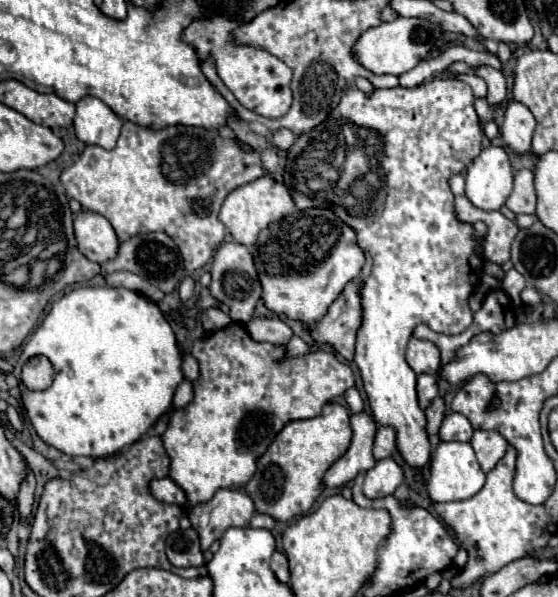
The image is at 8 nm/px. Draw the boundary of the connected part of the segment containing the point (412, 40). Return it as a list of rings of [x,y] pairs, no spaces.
[[[396,18],[394,22],[382,22],[376,28],[366,30],[356,46],[354,46],[354,54],[358,56],[358,60],[362,62],[362,66],[374,74],[394,74],[400,76],[408,70],[412,70],[418,62],[426,60],[430,56],[430,52],[434,50],[436,44],[442,42],[442,28],[436,26],[436,34],[434,34],[434,24],[422,18]]]

